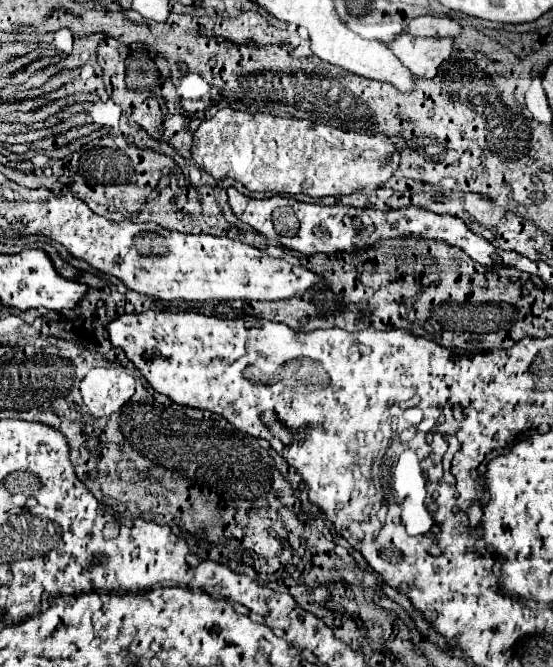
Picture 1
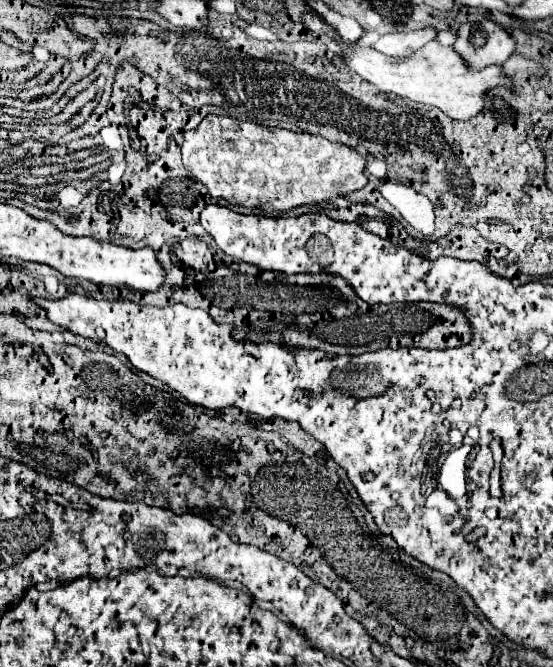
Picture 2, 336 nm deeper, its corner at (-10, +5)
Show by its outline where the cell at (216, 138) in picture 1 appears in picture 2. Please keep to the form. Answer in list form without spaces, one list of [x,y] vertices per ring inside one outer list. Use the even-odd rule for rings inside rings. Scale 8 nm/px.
[[[208,115],[196,129],[184,133],[182,161],[184,167],[206,185],[210,197],[226,199],[248,209],[258,207],[262,211],[290,211],[300,205],[332,201],[338,195],[348,195],[368,183],[364,175],[366,157],[346,145],[338,145],[310,133],[292,133],[256,123],[238,123],[236,119],[222,115]]]

